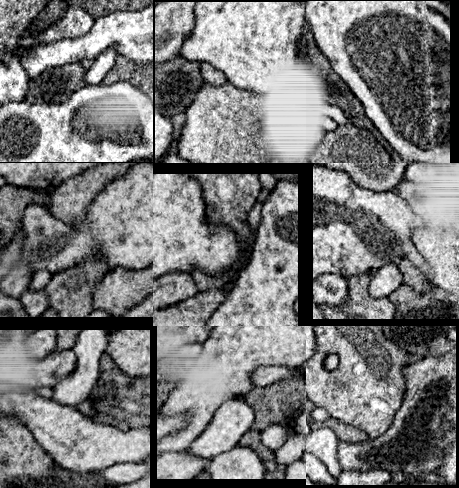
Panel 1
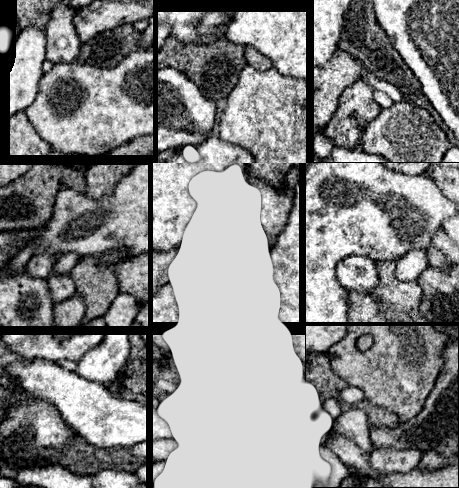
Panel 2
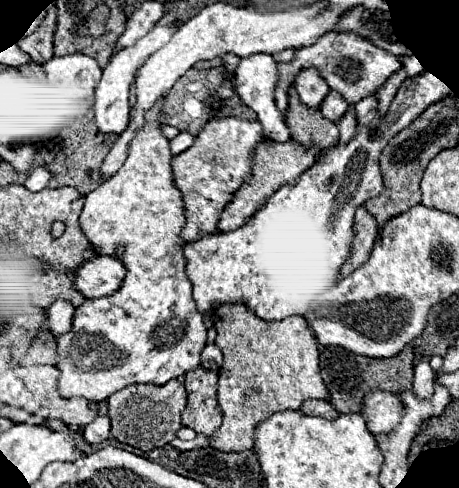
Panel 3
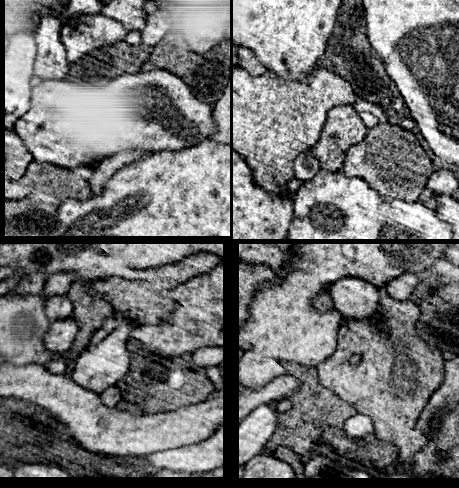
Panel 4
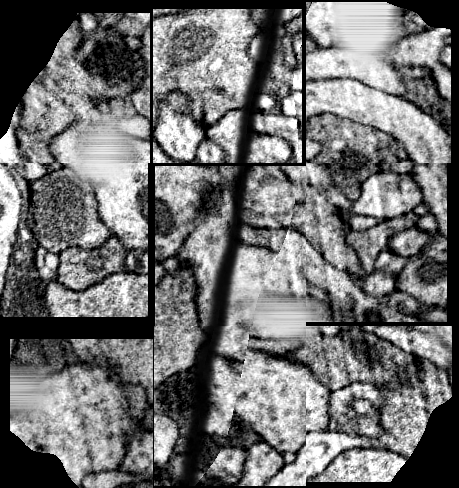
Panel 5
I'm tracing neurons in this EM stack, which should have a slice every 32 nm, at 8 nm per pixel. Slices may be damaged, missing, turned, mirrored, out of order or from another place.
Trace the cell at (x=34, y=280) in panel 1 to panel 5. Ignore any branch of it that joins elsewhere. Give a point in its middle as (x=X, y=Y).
(x=381, y=283)

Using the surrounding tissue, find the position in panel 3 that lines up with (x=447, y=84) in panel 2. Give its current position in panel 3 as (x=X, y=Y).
(x=144, y=483)

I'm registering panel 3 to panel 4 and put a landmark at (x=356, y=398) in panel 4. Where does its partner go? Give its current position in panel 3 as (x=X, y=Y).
(x=35, y=199)

